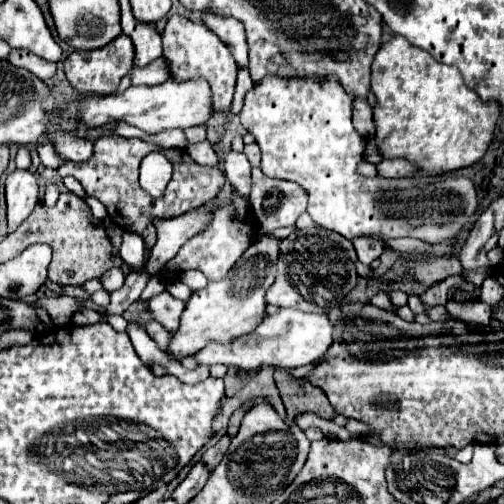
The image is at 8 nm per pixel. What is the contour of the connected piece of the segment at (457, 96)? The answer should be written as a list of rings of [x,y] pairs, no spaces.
[[[403,36],[381,44],[371,66],[371,90],[377,98],[375,138],[385,158],[377,164],[377,174],[387,178],[411,176],[419,168],[427,174],[439,174],[475,164],[485,154],[501,112],[499,102],[483,102],[467,88],[455,66],[437,62]]]

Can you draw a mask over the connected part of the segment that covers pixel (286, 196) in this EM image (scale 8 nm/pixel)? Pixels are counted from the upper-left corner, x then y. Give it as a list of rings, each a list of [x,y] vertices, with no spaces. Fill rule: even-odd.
[[[253,168],[249,202],[261,232],[273,232],[293,226],[299,214],[307,210],[307,192],[295,182],[269,178],[261,168]]]

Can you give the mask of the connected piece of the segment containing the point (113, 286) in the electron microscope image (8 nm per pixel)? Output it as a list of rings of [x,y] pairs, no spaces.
[[[111,268],[111,270],[107,270],[107,274],[101,276],[101,282],[103,282],[107,292],[119,290],[123,286],[123,280],[125,280],[125,276],[123,276],[121,268]]]

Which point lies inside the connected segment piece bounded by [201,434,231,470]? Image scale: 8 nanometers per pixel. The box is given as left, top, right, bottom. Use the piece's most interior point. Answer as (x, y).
(212, 457)

